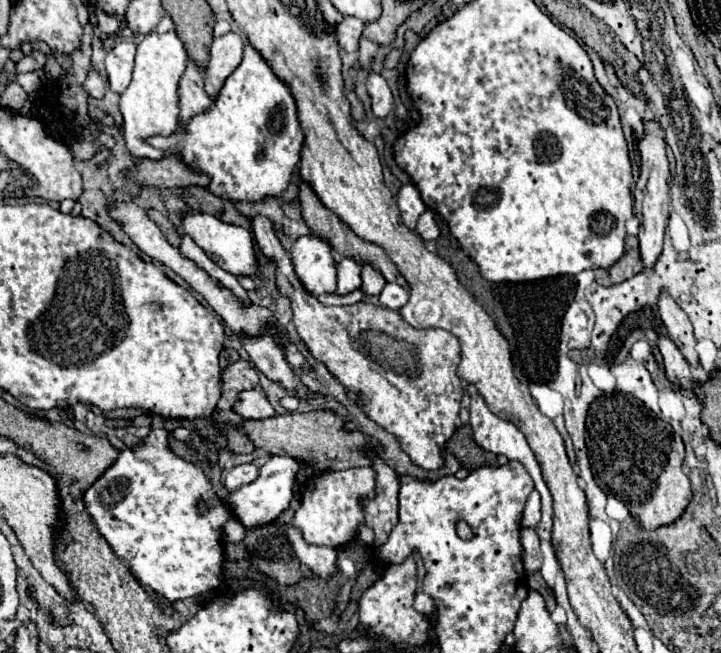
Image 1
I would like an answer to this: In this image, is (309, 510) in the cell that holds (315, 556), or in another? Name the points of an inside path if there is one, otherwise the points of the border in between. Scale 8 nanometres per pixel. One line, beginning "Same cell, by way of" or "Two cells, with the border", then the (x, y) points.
Two cells, with the border (291, 524), (302, 530), (304, 539), (308, 543), (337, 549)

